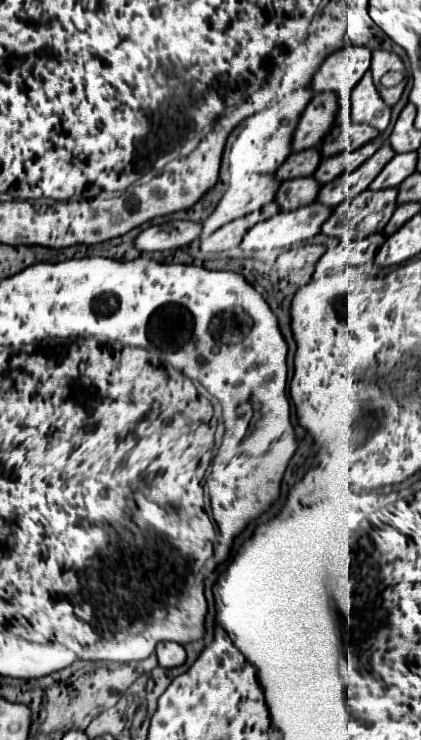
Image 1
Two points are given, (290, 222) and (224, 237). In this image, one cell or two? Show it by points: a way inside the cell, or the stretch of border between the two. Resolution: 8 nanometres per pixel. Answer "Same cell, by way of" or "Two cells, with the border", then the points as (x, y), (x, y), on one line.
Two cells, with the border (240, 245), (243, 236), (256, 223), (267, 221), (270, 217), (280, 212)

